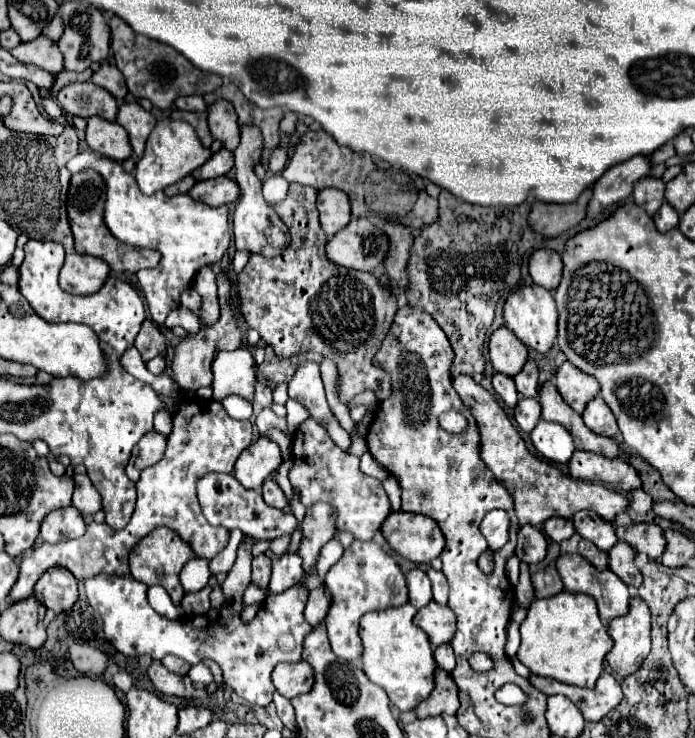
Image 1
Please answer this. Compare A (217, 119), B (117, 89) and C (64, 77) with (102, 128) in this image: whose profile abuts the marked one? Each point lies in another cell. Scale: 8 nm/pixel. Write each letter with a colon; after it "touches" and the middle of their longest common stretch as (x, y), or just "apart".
A: apart
B: apart
C: apart

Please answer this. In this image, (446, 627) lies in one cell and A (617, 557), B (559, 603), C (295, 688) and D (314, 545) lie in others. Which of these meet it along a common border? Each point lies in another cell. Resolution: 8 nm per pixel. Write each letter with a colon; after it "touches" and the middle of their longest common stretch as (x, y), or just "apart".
A: apart
B: apart
C: apart
D: apart

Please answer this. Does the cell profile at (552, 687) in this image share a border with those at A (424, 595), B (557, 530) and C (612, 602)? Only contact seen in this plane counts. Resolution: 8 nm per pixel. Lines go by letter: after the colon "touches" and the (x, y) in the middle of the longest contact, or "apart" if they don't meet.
A: apart
B: apart
C: apart

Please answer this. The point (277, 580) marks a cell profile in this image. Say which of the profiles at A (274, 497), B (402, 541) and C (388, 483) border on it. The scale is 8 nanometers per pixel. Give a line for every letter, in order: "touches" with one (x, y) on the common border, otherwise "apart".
A: apart
B: apart
C: apart

